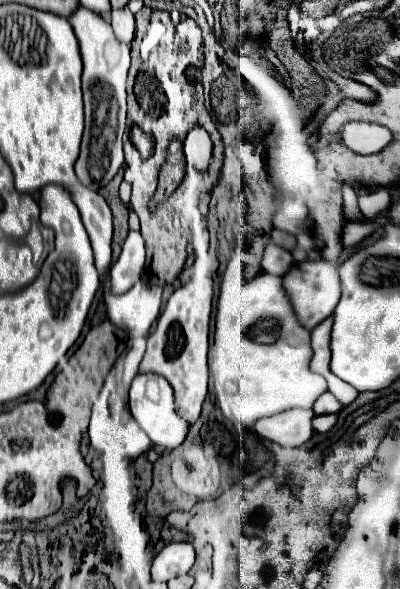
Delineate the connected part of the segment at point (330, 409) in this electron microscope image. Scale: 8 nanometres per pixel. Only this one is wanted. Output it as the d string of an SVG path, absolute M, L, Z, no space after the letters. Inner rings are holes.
M325 392L317 398L315 406L313 406L313 412L319 416L319 414L339 414L345 406L339 404L339 400L331 394L331 392Z

